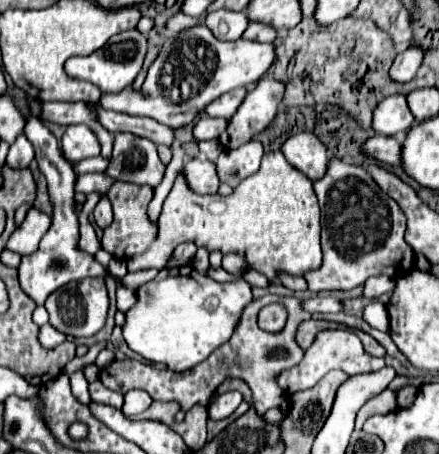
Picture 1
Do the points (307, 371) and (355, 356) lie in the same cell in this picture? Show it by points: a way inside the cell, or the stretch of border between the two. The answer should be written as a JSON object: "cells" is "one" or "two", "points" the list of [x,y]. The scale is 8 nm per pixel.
{"cells":"one","points":[[329,348]]}

